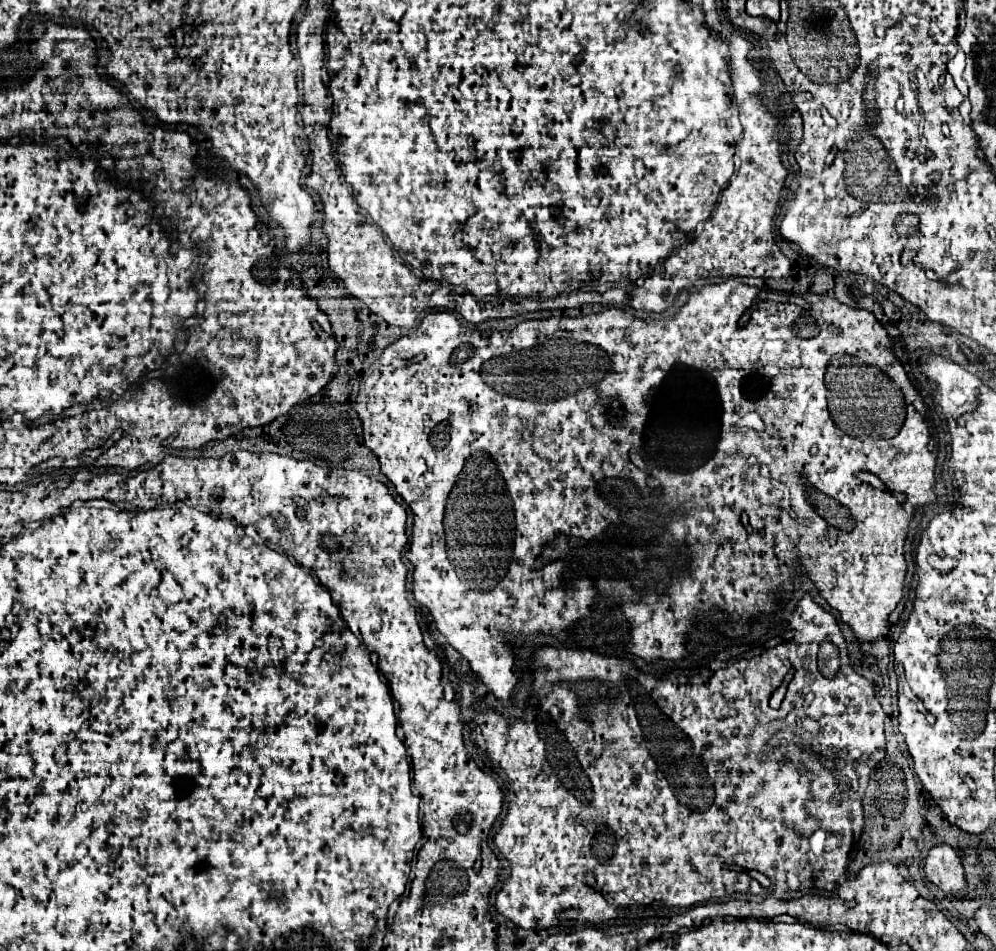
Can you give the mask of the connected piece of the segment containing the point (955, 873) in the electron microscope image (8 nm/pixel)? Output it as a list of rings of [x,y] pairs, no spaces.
[[[935,845],[925,859],[925,877],[943,893],[959,897],[965,887],[965,873],[957,851],[949,845]]]

